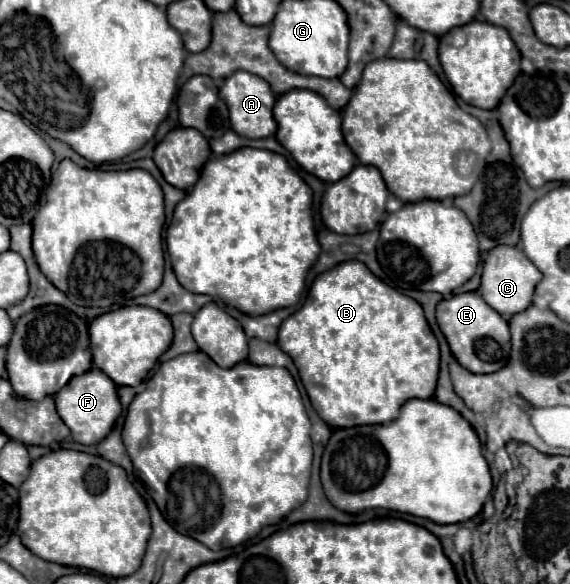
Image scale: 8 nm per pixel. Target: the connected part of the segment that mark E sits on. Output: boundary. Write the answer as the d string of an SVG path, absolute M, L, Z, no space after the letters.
M479 292L455 294L453 298L445 298L437 306L437 324L445 334L449 348L457 362L473 374L491 374L501 370L511 352L511 334L507 320L489 308Z

